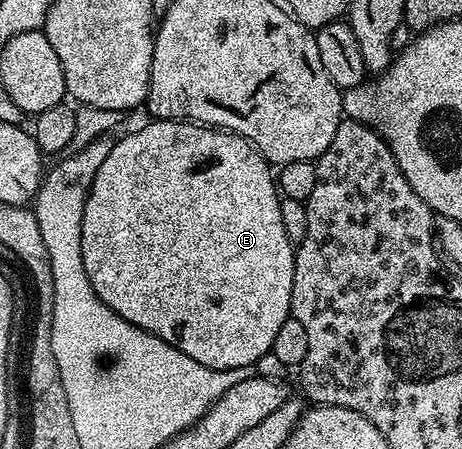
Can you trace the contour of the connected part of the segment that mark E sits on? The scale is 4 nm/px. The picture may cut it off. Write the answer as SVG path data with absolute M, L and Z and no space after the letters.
M158 121L148 122L142 129L126 135L122 141L114 140L110 154L99 167L91 183L87 203L83 207L83 267L91 287L115 315L127 319L135 327L158 337L163 343L178 348L198 363L211 369L231 369L256 366L257 360L264 353L270 352L275 343L275 331L291 315L289 300L293 286L294 242L289 240L287 231L283 231L281 214L281 197L274 170L268 161L258 153L257 148L237 133L215 129L208 125L198 125L192 121Z

